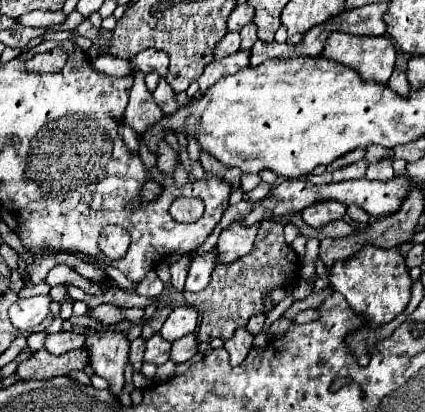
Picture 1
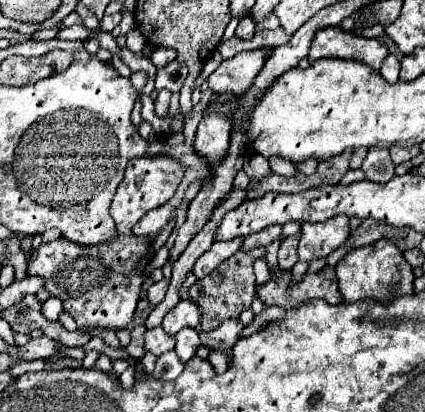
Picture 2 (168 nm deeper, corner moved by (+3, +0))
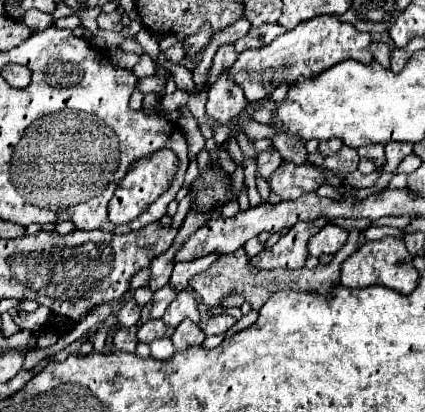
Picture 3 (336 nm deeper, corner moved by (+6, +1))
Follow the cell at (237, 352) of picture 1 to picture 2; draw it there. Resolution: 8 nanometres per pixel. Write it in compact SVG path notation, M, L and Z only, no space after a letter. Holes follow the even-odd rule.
M228 319L220 327L216 327L210 333L200 333L202 345L214 349L214 351L228 351L232 353L234 343L240 339L238 333L242 331L244 323L240 319Z

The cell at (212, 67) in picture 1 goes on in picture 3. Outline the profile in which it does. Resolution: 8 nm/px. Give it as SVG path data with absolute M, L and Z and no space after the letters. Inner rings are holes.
M319 16L309 22L301 22L301 26L277 36L269 46L257 50L245 50L239 54L237 62L229 68L229 80L239 84L245 90L247 100L261 100L271 94L281 82L293 84L299 76L311 78L329 66L353 58L363 64L371 64L373 56L369 52L371 36L355 30L355 26L341 22L337 16Z

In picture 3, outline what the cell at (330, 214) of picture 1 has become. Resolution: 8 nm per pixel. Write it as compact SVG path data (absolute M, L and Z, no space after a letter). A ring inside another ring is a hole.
M325 224L311 240L309 240L309 254L319 258L321 254L335 254L347 240L349 232L335 224Z

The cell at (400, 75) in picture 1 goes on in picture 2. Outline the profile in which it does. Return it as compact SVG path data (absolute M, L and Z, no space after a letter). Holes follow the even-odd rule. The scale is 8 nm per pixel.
M386 55L384 63L382 63L382 69L380 69L380 75L388 81L388 83L396 83L398 81L398 71L400 71L400 61L396 55Z

